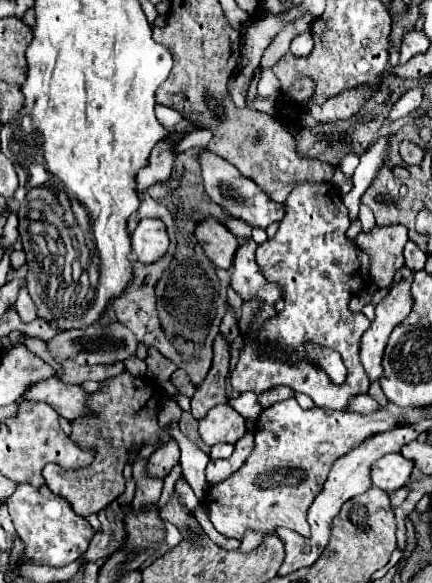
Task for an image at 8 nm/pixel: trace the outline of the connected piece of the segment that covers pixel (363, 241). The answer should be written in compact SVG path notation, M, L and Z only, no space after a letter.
M401 225L373 227L369 233L359 233L357 243L371 255L371 277L377 287L389 287L393 275L405 265L403 247L407 243L407 229Z

